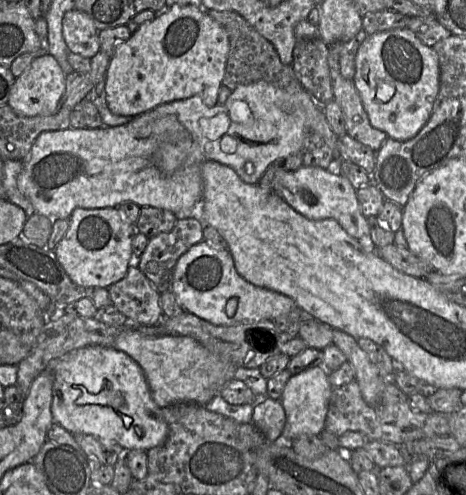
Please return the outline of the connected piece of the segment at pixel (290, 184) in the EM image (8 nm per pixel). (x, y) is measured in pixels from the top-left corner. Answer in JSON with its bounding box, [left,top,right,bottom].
[272,166,376,250]

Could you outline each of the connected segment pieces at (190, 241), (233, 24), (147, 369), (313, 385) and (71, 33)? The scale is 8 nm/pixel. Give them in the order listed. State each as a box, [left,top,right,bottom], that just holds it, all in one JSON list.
[[131,217,205,293],[207,10,305,93],[112,326,238,408],[274,367,332,446],[62,8,100,58]]

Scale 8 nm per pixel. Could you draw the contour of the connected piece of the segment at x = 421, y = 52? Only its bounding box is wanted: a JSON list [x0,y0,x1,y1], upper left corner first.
[352,27,440,141]

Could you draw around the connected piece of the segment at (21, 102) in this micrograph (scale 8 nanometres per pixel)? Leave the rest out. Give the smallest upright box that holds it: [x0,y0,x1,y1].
[7,53,66,117]

